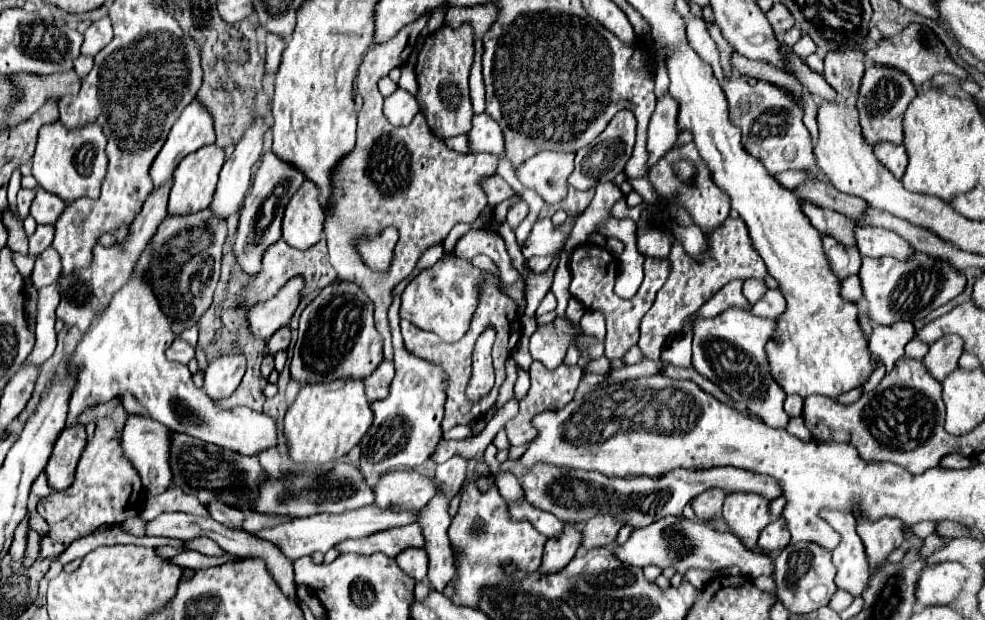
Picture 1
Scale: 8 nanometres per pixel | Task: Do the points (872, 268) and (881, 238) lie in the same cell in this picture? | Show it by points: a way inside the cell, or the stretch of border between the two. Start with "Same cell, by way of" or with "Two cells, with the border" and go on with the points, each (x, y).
Two cells, with the border (863, 257), (878, 258), (890, 256), (894, 259), (905, 261), (910, 260), (915, 254), (917, 254), (917, 252)

